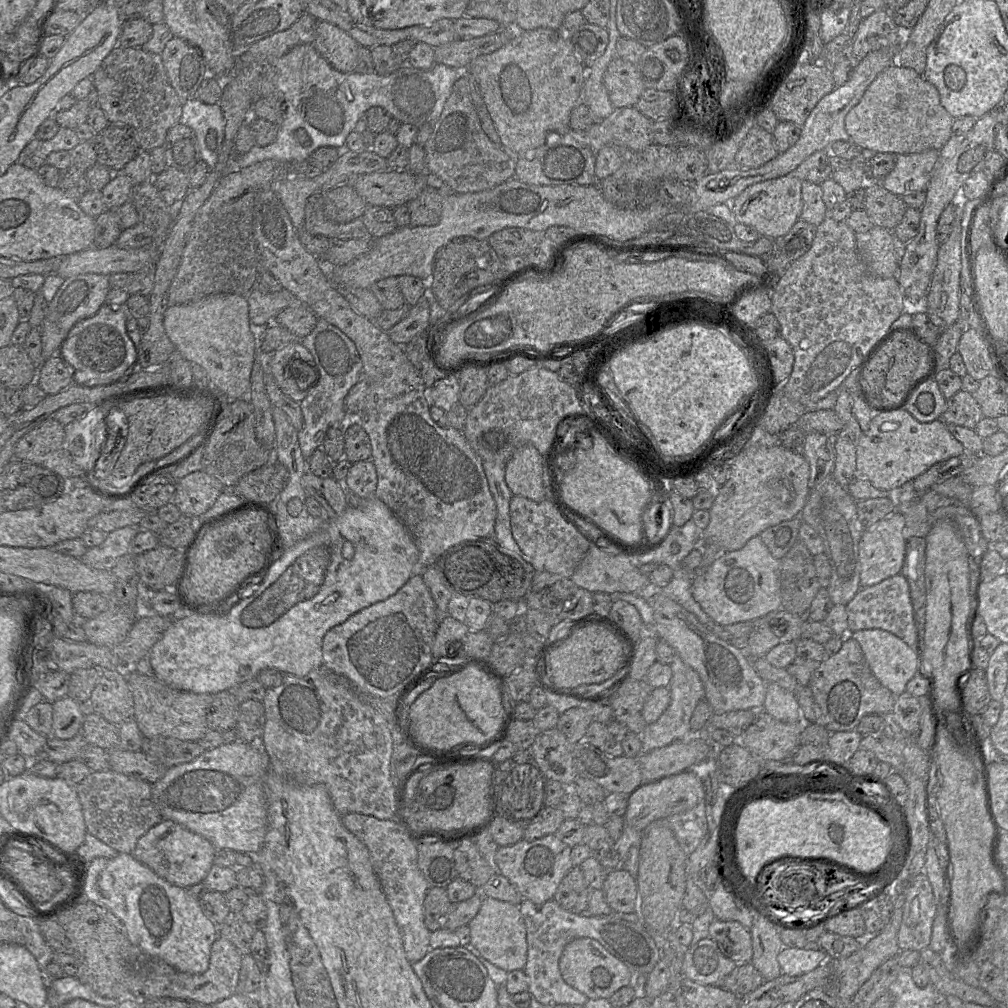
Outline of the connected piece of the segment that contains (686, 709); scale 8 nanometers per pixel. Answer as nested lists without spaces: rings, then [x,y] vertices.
[[[675,654],[670,666],[672,678],[667,686],[671,696],[670,704],[661,716],[655,722],[647,724],[640,734],[642,753],[648,753],[682,739],[696,737],[690,728],[690,719],[698,702],[705,698],[703,682],[698,673],[685,664],[677,654]]]

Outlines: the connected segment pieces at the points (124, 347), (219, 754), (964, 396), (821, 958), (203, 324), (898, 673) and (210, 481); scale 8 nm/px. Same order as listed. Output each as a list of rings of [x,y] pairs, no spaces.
[[[104,303],[92,317],[70,328],[63,343],[61,358],[73,366],[74,383],[115,381],[130,372],[137,349],[127,333],[129,317],[125,306],[115,307]]]
[[[240,740],[222,743],[204,750],[190,762],[167,768],[164,775],[151,784],[152,800],[163,819],[174,821],[206,838],[216,850],[257,853],[262,847],[267,830],[267,799],[264,778],[270,770],[270,759],[262,747]]]
[[[964,390],[946,400],[946,410],[941,419],[946,424],[956,424],[974,429],[983,418],[982,410],[974,396]]]
[[[783,947],[777,958],[782,974],[801,976],[823,964],[828,955],[822,950]]]
[[[220,293],[188,304],[169,305],[163,325],[177,354],[205,369],[209,386],[220,393],[222,400],[248,400],[251,371],[257,359],[259,332],[249,321],[246,296]]]
[[[881,629],[859,630],[849,634],[856,640],[875,678],[898,697],[906,691],[906,684],[915,676],[914,649]]]
[[[195,471],[177,481],[172,502],[182,515],[198,519],[213,506],[223,488],[215,477]]]

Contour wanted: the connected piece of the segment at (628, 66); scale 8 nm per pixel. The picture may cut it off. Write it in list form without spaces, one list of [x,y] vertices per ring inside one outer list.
[[[620,57],[608,65],[604,85],[614,108],[634,107],[645,89],[635,65]]]

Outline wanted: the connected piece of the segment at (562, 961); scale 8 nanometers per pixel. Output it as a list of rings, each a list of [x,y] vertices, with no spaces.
[[[585,937],[576,938],[564,947],[559,959],[559,970],[568,985],[589,999],[610,999],[622,987],[633,985],[634,979],[632,971],[621,960],[612,955],[597,940]]]

